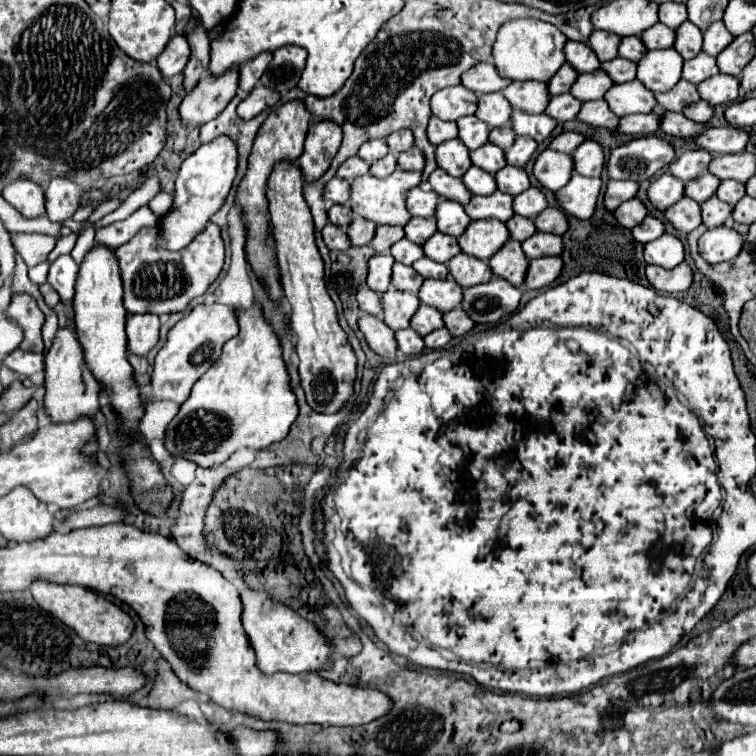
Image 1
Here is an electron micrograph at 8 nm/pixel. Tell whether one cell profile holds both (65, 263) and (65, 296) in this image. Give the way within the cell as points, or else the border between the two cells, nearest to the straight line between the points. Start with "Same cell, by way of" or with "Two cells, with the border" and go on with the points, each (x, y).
Same cell, by way of (67, 288)

